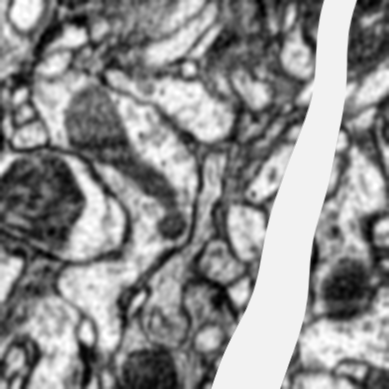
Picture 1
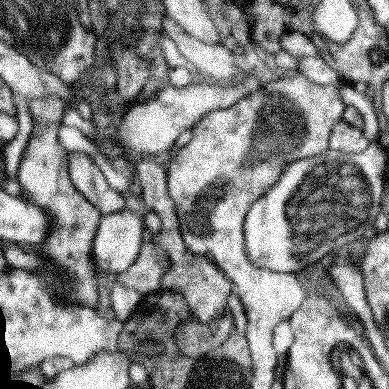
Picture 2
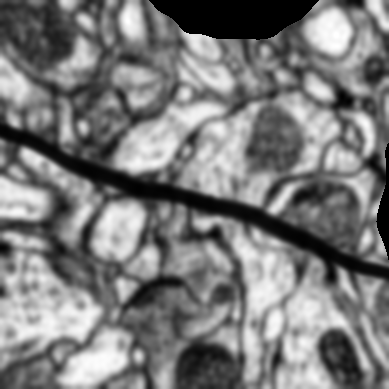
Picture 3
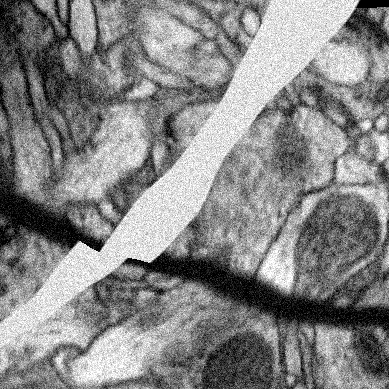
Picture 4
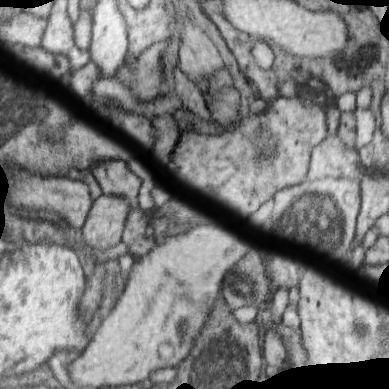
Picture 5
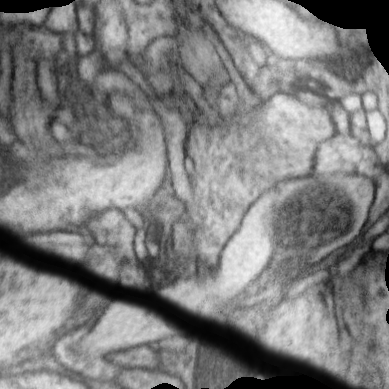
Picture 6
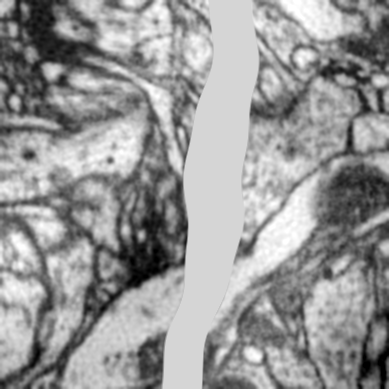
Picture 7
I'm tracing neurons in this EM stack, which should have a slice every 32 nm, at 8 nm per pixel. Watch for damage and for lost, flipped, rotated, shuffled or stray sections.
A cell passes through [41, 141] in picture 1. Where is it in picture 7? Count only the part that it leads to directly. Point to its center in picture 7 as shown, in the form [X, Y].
[373, 130]

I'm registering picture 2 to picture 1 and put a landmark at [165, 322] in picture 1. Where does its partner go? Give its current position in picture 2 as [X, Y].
[202, 327]

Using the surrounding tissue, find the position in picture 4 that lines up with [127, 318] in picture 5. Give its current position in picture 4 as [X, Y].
[135, 326]

